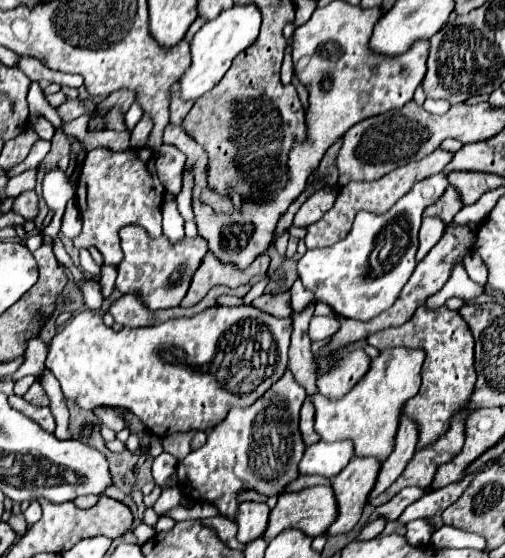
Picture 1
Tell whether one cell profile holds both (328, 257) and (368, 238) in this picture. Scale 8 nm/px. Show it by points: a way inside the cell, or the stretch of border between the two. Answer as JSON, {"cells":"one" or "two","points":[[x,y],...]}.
{"cells":"one","points":[[342,257]]}

